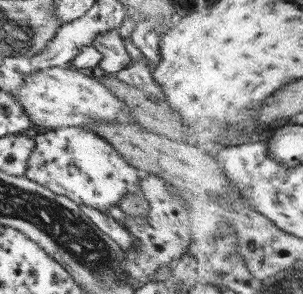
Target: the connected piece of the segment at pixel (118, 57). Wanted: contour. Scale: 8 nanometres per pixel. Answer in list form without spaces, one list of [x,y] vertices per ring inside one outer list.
[[[109,29],[93,38],[92,47],[101,53],[101,60],[98,65],[101,71],[110,72],[114,75],[130,63],[131,59],[123,46],[122,38],[117,29]]]

